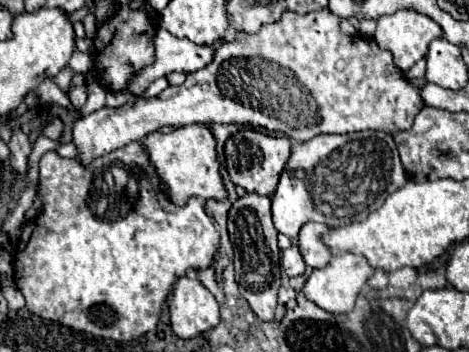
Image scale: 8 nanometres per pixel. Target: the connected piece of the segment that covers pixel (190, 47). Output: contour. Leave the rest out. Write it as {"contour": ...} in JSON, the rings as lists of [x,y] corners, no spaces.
{"contour":[[[157,29],[155,35],[155,63],[141,69],[139,75],[135,75],[129,83],[129,91],[133,95],[143,95],[151,81],[157,77],[169,75],[171,71],[199,71],[201,67],[209,65],[209,59],[213,59],[213,51],[219,47],[219,43],[201,47],[197,43],[191,43],[189,39],[173,37],[165,29]]]}

